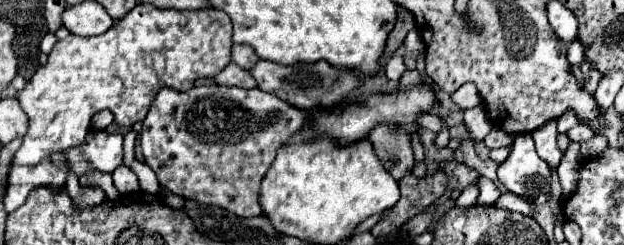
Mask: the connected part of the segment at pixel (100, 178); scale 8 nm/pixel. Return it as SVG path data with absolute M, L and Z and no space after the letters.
M89 171L87 175L83 175L83 177L79 179L79 183L89 185L89 187L99 187L99 189L103 189L105 195L107 195L107 199L113 199L113 201L115 201L115 199L121 197L119 191L117 191L115 185L113 185L111 175L103 173L103 171Z

